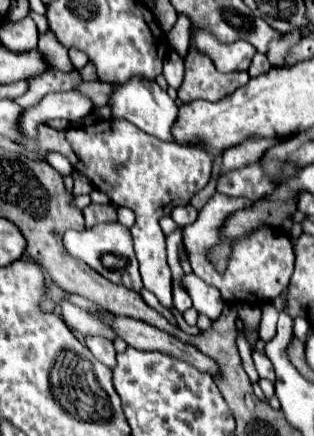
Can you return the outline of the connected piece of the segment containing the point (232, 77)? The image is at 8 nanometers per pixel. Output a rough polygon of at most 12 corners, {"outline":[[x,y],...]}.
{"outline":[[186,55],[178,99],[220,101],[246,83],[244,71],[220,73],[206,55]]}

